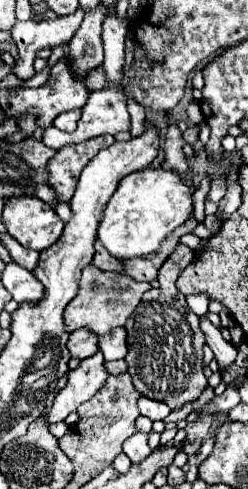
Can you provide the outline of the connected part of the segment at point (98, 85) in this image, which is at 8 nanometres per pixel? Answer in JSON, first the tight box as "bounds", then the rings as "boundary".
{"bounds":[85,67,107,91],"boundary":[[[97,67],[91,71],[91,75],[85,77],[85,87],[89,91],[99,91],[99,89],[105,89],[107,87],[107,77],[105,77],[105,69],[103,67]]]}

